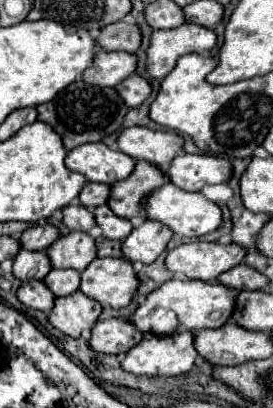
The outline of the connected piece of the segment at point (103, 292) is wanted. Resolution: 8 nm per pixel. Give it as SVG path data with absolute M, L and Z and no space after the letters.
M97 257L81 273L79 291L101 305L121 309L133 299L137 287L139 279L131 263L115 257Z

